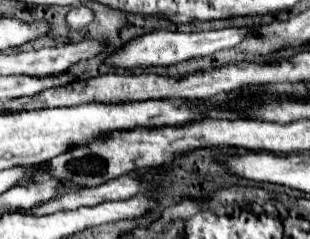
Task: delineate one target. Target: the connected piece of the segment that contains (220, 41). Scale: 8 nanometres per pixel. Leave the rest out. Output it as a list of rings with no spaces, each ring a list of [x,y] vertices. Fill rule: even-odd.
[[[223,28],[223,30],[211,30],[211,32],[171,32],[171,30],[155,30],[149,34],[143,34],[131,42],[127,42],[121,50],[105,58],[107,66],[119,66],[119,68],[133,68],[133,66],[155,66],[155,64],[175,64],[193,56],[209,56],[225,48],[237,46],[245,34],[249,34],[251,28]]]

